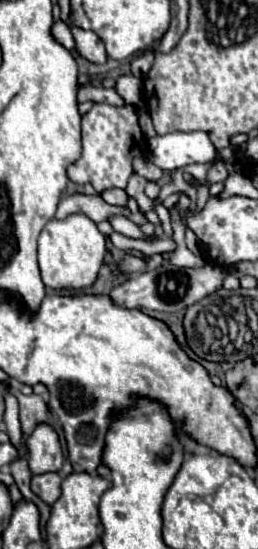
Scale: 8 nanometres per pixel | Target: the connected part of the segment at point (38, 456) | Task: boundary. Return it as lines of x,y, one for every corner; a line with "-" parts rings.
40,422
34,432
26,440
28,446
28,464
32,474
44,474
44,472
60,472
62,468
62,448
56,430

